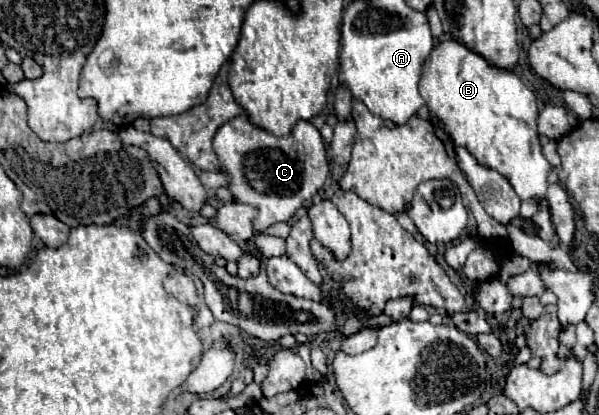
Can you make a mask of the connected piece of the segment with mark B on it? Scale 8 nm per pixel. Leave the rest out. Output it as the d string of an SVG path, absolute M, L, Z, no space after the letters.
M445 34L441 46L435 48L425 62L419 90L427 100L431 114L443 120L445 132L455 146L467 148L481 166L505 176L521 200L535 198L539 204L549 204L551 224L559 238L559 246L573 252L575 212L567 190L559 182L551 184L547 180L551 164L541 152L535 94L519 80L519 76L509 70L493 68L483 56L467 50Z

